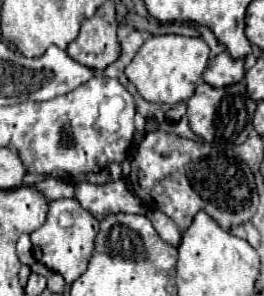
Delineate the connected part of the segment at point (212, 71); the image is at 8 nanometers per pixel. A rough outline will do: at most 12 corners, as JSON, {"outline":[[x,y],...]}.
{"outline":[[230,54],[210,60],[202,80],[224,88],[244,78],[244,60]]}

